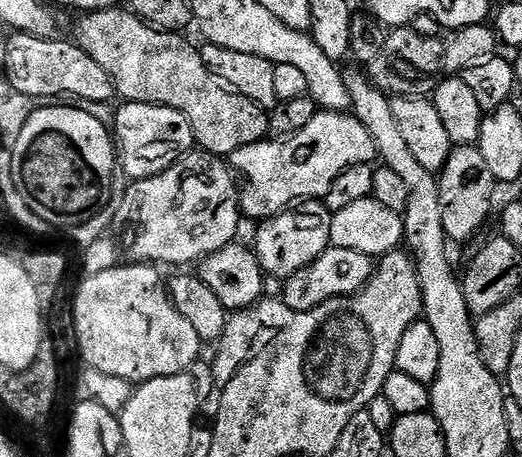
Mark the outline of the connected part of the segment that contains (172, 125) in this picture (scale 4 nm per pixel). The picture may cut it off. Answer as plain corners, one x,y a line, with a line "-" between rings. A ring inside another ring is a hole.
124,102
117,110
113,139
117,144
117,163
123,167
128,180
148,179
169,169
196,146
195,134
185,117
177,109
156,103

